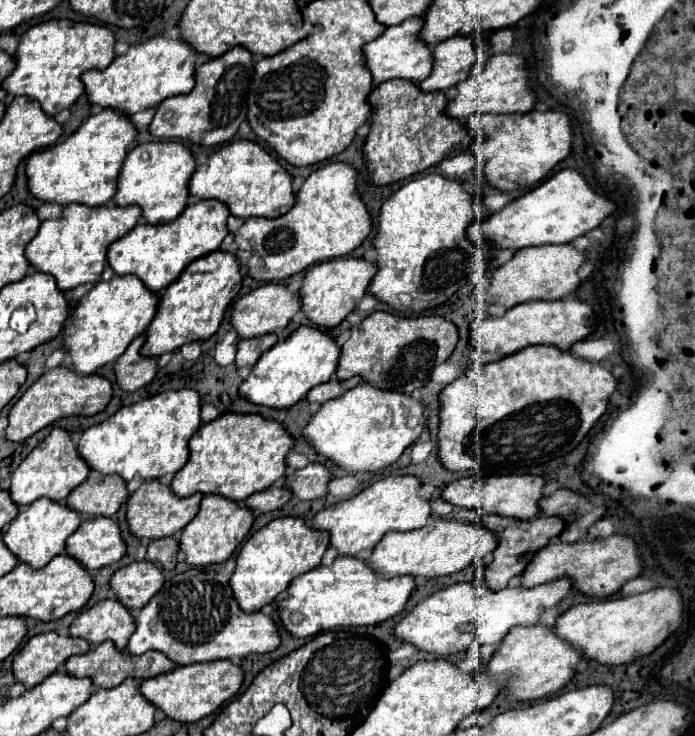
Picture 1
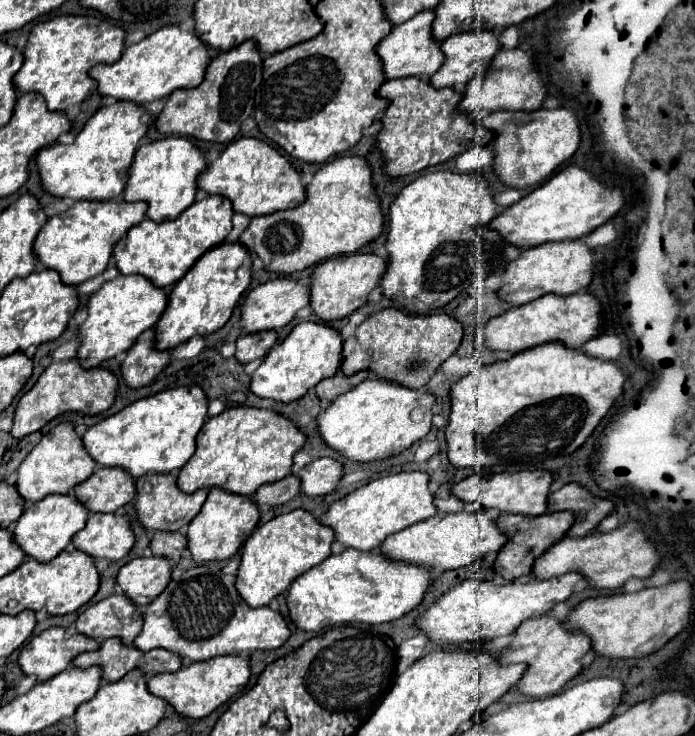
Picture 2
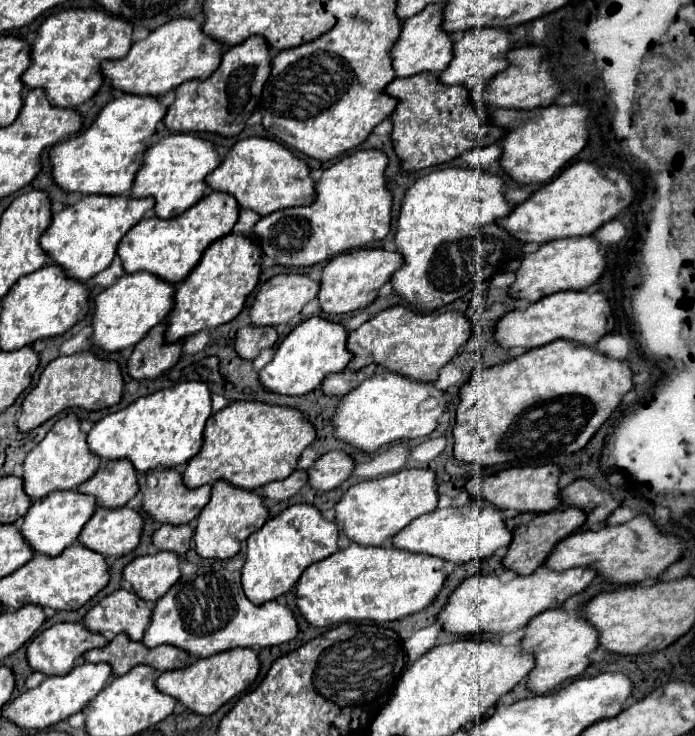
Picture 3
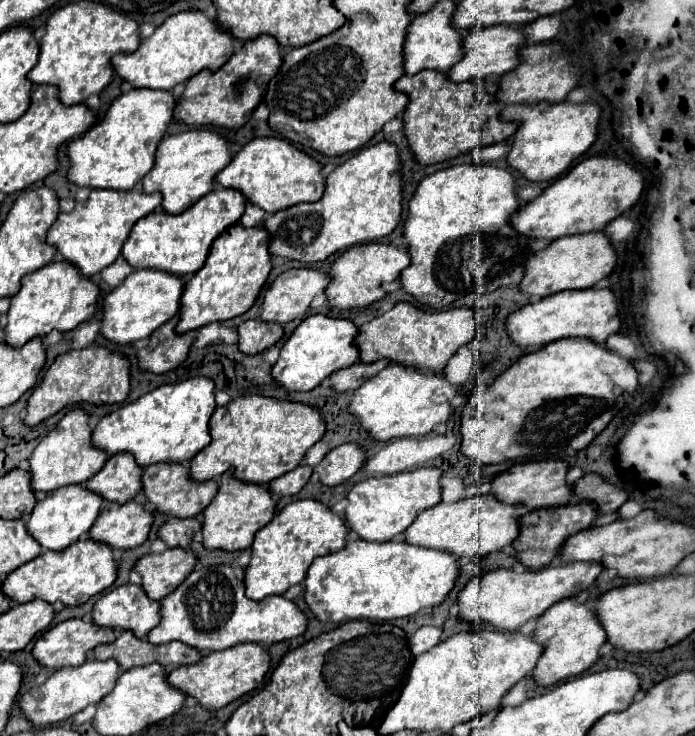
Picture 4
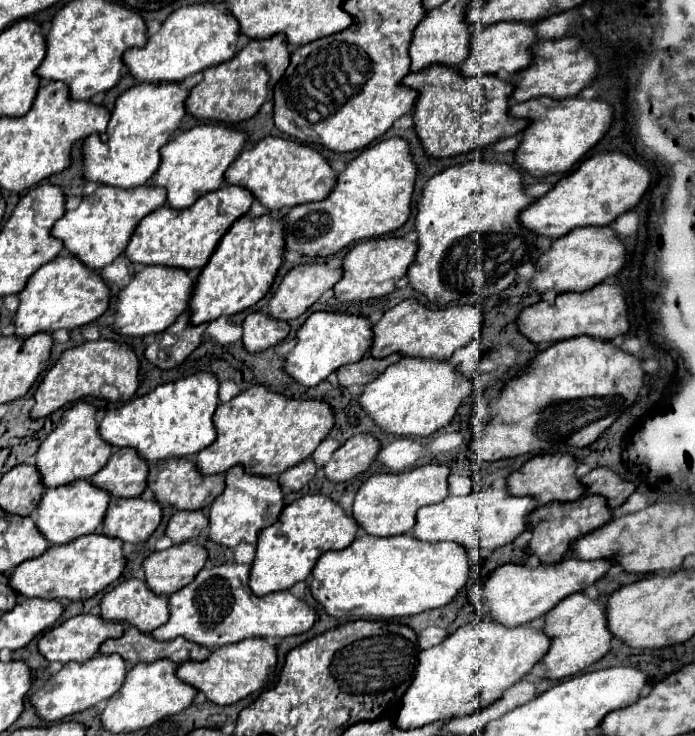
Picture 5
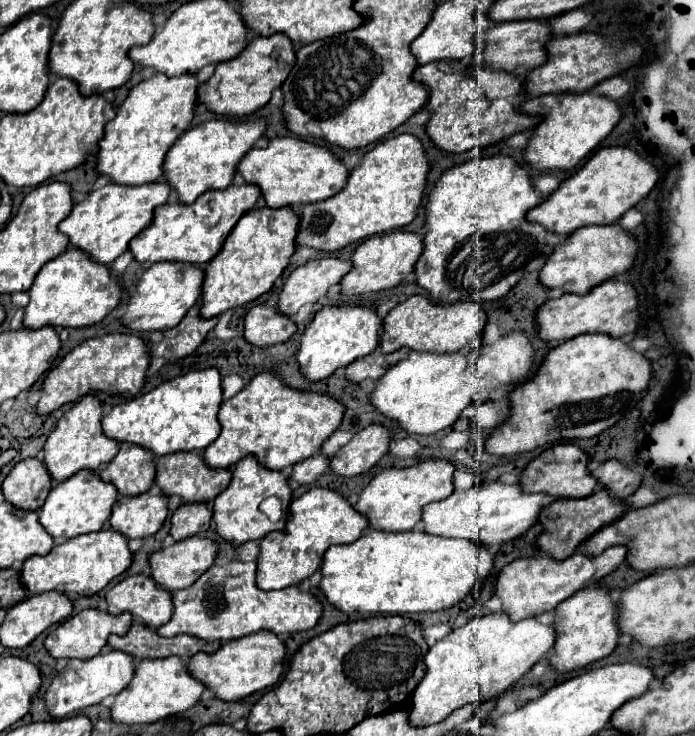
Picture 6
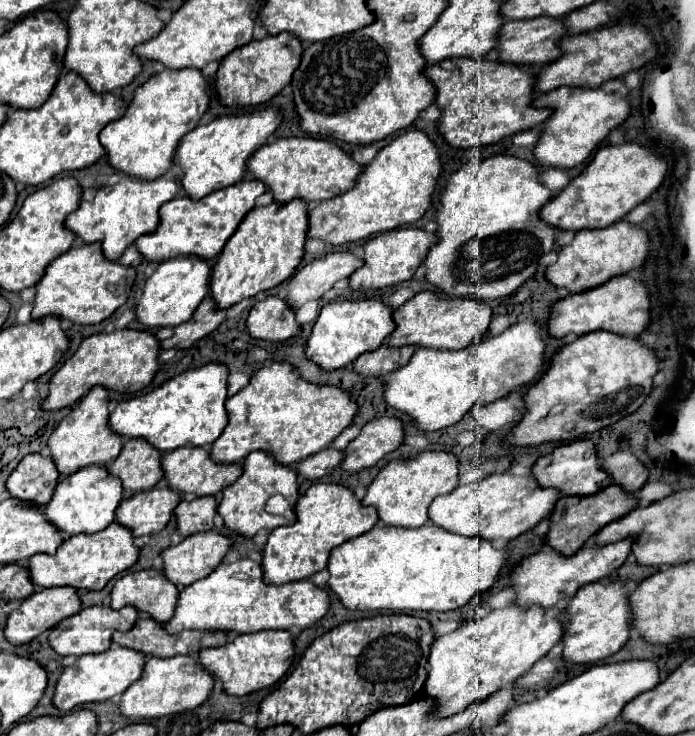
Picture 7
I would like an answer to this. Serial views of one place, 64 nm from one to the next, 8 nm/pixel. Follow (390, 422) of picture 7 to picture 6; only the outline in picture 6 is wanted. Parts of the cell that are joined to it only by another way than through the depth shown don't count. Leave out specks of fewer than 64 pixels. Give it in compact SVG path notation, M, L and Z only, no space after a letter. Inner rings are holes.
M370 424L334 454L330 468L340 476L362 474L388 454L392 440L392 432L384 424Z

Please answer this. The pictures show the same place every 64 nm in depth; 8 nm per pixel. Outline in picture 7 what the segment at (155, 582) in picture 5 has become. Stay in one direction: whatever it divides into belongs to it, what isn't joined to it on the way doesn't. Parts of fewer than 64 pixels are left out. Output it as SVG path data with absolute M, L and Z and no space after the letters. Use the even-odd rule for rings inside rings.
M202 532L184 538L178 546L170 546L162 552L164 574L176 586L188 586L208 572L214 572L216 566L230 552L234 540L222 532Z

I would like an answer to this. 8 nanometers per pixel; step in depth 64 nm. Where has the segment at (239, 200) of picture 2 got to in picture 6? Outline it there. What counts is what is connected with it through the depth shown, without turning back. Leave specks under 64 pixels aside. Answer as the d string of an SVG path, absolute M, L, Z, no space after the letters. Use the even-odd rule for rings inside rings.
M272 138L268 142L266 148L252 148L244 160L238 166L238 174L252 184L258 184L262 190L262 196L266 198L270 208L282 208L282 206L296 206L302 208L304 204L312 204L312 202L320 202L320 200L328 200L332 198L332 194L340 192L340 188L344 188L346 180L348 180L348 168L342 164L342 160L328 148L328 146L320 146L314 142L306 142L300 138Z

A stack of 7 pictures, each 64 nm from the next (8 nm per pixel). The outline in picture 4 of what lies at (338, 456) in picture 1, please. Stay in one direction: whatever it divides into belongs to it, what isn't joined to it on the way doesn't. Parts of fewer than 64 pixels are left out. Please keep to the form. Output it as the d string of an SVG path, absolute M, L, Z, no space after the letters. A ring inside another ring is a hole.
M390 364L378 376L354 390L350 412L358 416L360 426L376 440L390 440L402 436L426 436L434 426L450 418L450 400L458 396L462 386L448 382L442 372L424 372L414 366ZM366 416L366 418L360 418Z

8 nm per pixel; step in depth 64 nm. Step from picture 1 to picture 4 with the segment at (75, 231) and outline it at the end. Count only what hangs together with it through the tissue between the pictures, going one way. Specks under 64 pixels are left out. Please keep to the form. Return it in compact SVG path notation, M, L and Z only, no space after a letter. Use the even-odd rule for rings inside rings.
M142 190L128 192L90 192L90 198L76 204L72 212L64 212L48 230L48 244L56 246L64 260L76 264L82 274L94 276L102 268L110 266L122 252L124 240L128 238L132 226L146 214L160 208L160 194L146 194Z

